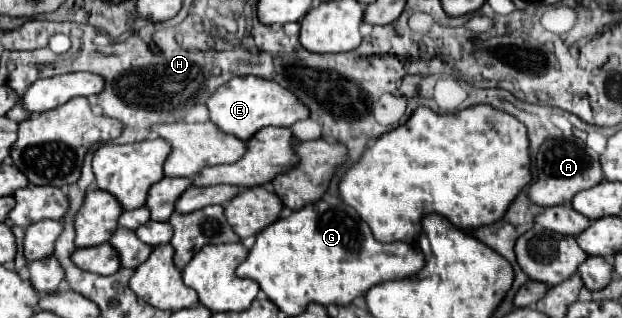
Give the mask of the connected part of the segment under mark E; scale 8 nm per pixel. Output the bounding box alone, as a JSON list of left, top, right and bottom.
[207,76,309,140]

